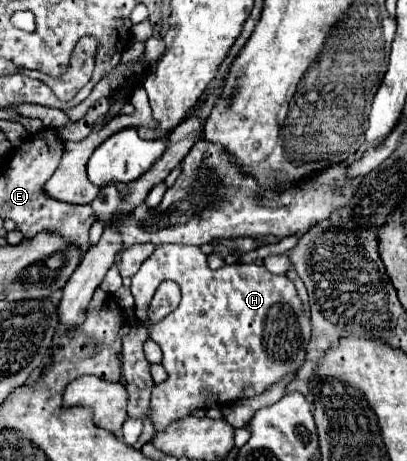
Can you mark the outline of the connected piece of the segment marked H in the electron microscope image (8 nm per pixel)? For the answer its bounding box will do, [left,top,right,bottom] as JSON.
[130,245,311,431]

